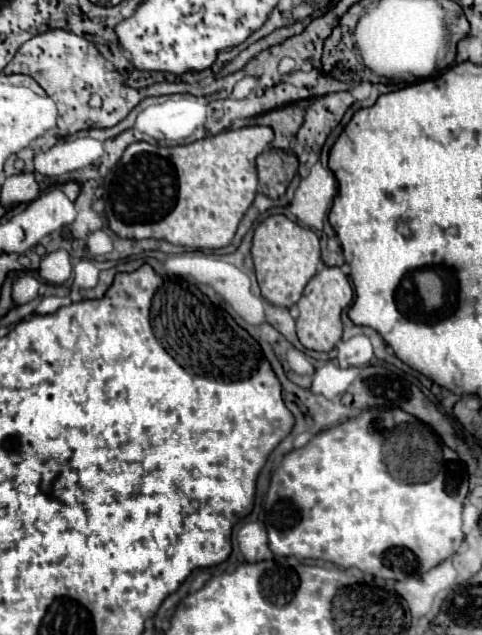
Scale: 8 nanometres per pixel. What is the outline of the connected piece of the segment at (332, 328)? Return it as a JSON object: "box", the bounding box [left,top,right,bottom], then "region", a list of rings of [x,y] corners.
{"box":[297,267,353,351],"region":[[[323,267],[305,287],[297,307],[297,337],[303,347],[313,351],[331,351],[343,333],[341,325],[341,311],[345,305],[353,301],[353,289],[349,285],[349,279],[341,273],[339,267]]]}

